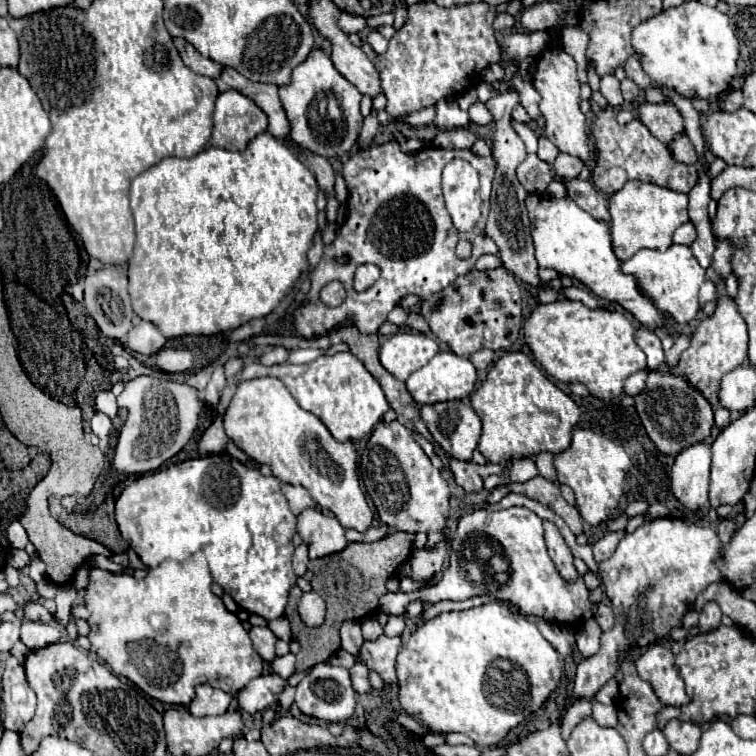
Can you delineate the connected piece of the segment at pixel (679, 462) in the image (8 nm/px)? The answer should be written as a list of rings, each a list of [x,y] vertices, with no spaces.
[[[707,442],[693,444],[675,456],[671,468],[671,490],[685,508],[701,510],[709,502],[709,466],[711,448]]]

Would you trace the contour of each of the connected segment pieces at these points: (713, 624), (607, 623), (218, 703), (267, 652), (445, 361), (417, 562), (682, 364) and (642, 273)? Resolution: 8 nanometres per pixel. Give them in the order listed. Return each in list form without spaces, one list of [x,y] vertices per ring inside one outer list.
[[[707,602],[699,616],[699,632],[709,632],[711,628],[717,628],[721,624],[721,608],[717,602]]]
[[[599,602],[597,612],[595,612],[595,620],[601,626],[601,630],[609,630],[613,626],[613,610],[611,610],[611,606]]]
[[[209,684],[197,686],[197,696],[189,704],[189,712],[193,716],[211,716],[211,714],[223,714],[231,702],[231,694],[213,688]]]
[[[253,626],[249,630],[249,636],[253,640],[253,648],[257,650],[257,654],[265,662],[273,662],[275,660],[275,642],[277,642],[277,636],[269,628],[261,628],[261,626]]]
[[[443,350],[435,354],[427,366],[413,372],[405,384],[417,404],[435,404],[435,402],[445,402],[445,400],[467,398],[475,388],[475,380],[477,380],[477,372],[469,358],[457,356],[451,350]]]
[[[439,542],[435,550],[413,550],[411,554],[411,580],[415,582],[427,582],[429,578],[433,578],[437,572],[441,572],[443,568],[443,562],[447,558],[447,552],[449,552],[449,546],[447,542]]]
[[[723,296],[717,302],[715,314],[699,322],[695,336],[691,338],[691,346],[681,354],[679,364],[671,370],[671,374],[685,378],[711,402],[711,406],[719,406],[719,384],[723,374],[745,364],[745,358],[747,358],[747,324],[741,318],[733,298]]]
[[[671,244],[665,252],[639,250],[635,256],[625,260],[621,268],[623,268],[623,272],[633,274],[637,278],[637,282],[643,286],[645,294],[653,302],[657,302],[659,308],[663,308],[663,312],[667,312],[673,320],[677,320],[679,324],[687,324],[695,318],[695,314],[699,310],[697,294],[699,294],[701,284],[705,282],[705,270],[699,266],[699,262],[691,254],[689,246]]]

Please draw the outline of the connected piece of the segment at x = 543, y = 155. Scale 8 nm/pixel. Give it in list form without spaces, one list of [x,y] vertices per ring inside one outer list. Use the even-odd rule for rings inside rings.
[[[541,136],[541,138],[539,138],[539,150],[537,150],[537,156],[539,156],[541,160],[545,160],[545,162],[553,164],[553,160],[557,158],[557,154],[559,154],[557,146],[555,146],[555,144],[551,144],[545,136]]]

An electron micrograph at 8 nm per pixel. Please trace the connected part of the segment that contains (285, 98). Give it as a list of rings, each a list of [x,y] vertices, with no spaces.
[[[313,48],[309,56],[293,68],[291,82],[279,88],[279,98],[291,122],[291,138],[311,152],[325,158],[343,156],[359,138],[363,126],[363,116],[359,112],[361,94],[335,70],[329,54],[321,48]]]

